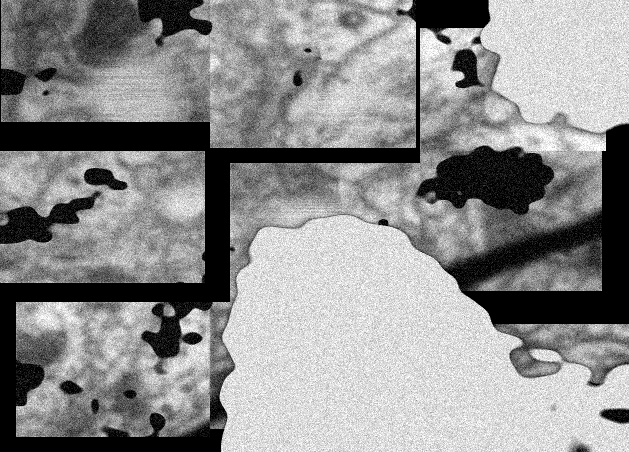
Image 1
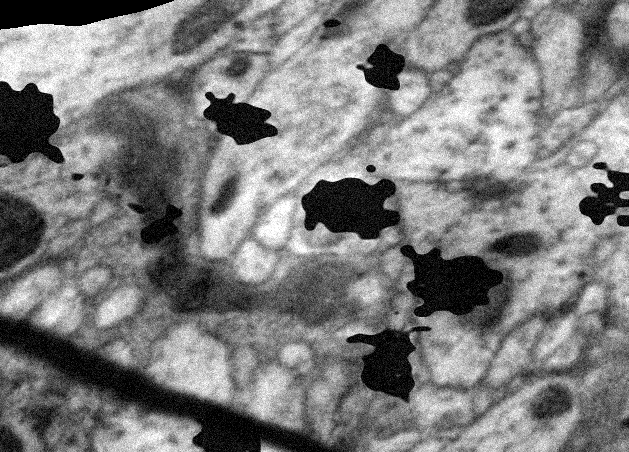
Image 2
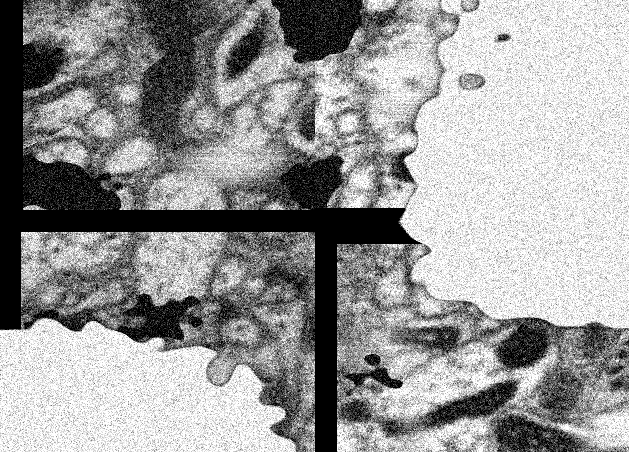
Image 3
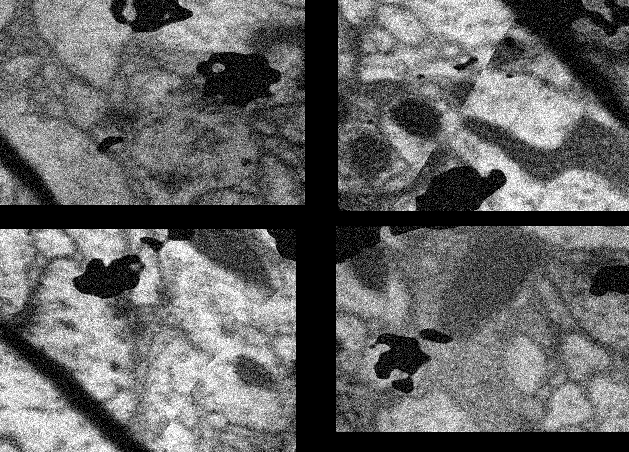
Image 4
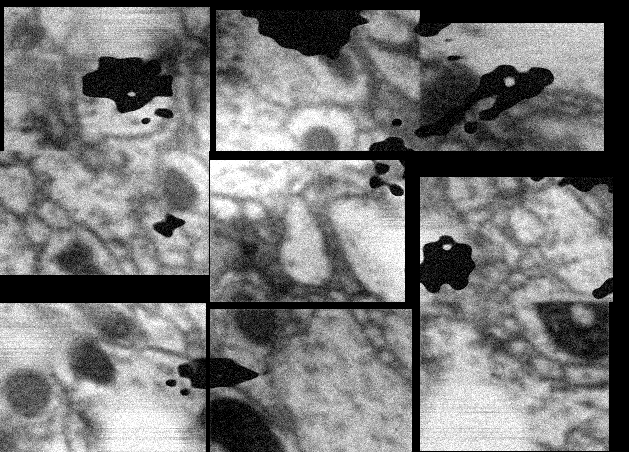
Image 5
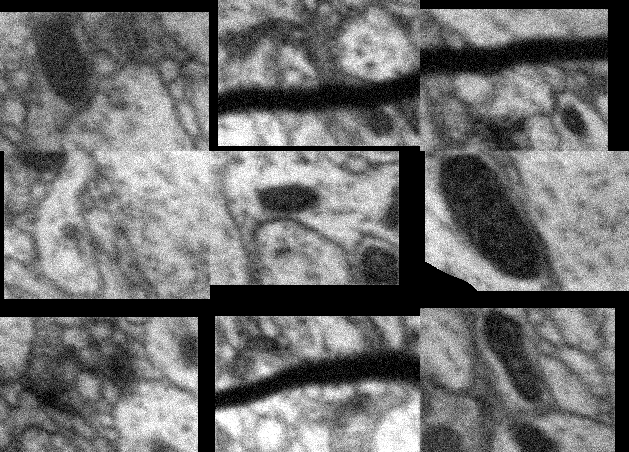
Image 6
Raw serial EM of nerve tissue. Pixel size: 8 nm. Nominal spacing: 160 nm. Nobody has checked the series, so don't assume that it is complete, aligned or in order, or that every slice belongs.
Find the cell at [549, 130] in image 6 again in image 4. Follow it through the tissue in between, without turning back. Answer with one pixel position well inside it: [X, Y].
[569, 406]

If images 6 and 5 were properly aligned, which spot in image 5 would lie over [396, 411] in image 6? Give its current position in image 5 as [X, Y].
[349, 186]

